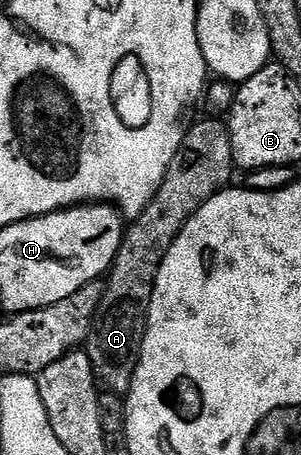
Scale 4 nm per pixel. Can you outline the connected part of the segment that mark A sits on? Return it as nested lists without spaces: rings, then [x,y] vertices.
[[[202,119],[185,128],[182,144],[172,161],[168,165],[168,173],[160,185],[160,189],[152,197],[148,209],[140,213],[137,219],[133,220],[125,228],[122,236],[122,244],[116,253],[114,263],[111,265],[108,274],[104,279],[102,288],[102,300],[94,314],[92,329],[88,333],[84,350],[86,356],[92,361],[94,378],[98,380],[103,388],[114,393],[129,392],[132,385],[132,377],[136,373],[138,358],[142,352],[142,342],[146,332],[146,322],[150,312],[152,293],[156,285],[156,277],[172,241],[184,229],[187,221],[218,192],[227,190],[230,178],[236,172],[234,154],[232,153],[232,141],[230,140],[230,128],[225,122],[218,119]]]

